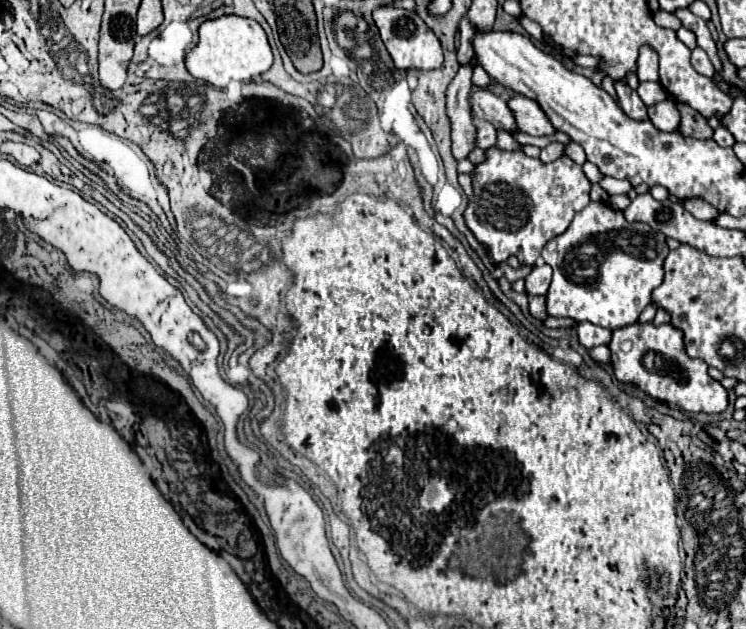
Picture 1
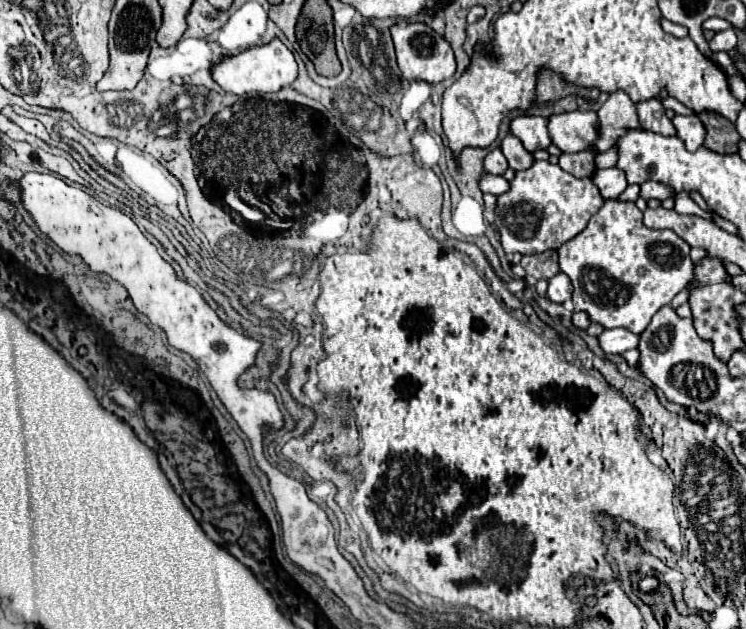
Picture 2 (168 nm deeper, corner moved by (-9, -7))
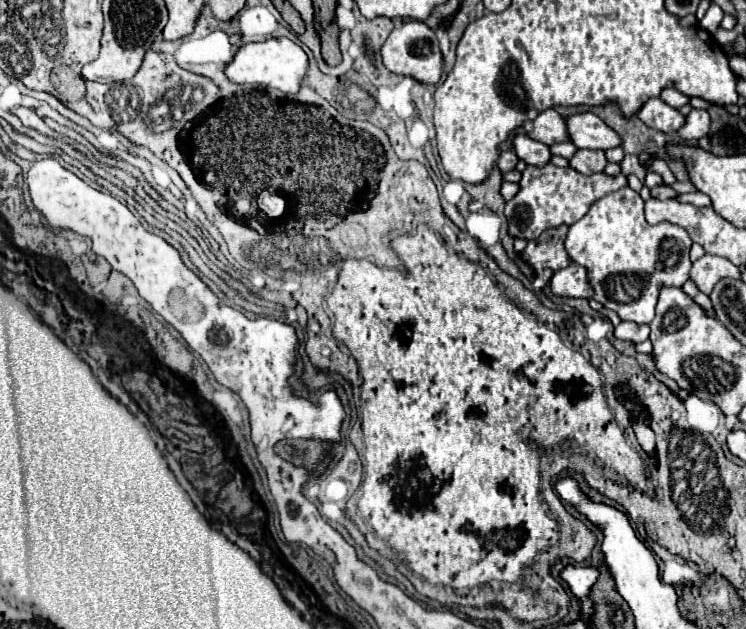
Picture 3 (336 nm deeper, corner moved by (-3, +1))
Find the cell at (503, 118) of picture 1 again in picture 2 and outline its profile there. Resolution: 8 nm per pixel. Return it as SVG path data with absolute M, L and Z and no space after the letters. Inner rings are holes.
M518 116L512 120L510 130L514 136L518 136L526 150L546 150L552 144L552 138L548 134L548 118L542 116Z

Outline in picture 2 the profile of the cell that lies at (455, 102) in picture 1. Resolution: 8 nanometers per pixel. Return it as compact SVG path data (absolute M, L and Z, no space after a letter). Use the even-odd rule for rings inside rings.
M496 148L496 150L492 150L488 156L486 156L486 160L484 160L484 164L486 164L486 172L488 174L504 174L506 170L508 170L508 160L504 158L504 154Z

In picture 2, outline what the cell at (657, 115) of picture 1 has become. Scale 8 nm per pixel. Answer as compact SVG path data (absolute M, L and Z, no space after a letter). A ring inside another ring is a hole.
M676 116L672 122L678 130L678 138L686 144L686 148L690 152L694 152L696 148L700 148L704 144L706 128L698 116Z

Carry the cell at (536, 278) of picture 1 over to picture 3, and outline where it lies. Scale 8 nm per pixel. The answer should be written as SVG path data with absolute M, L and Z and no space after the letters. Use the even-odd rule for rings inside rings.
M570 264L568 268L554 272L550 278L550 290L564 298L588 298L592 294L586 282L586 270L578 264Z

